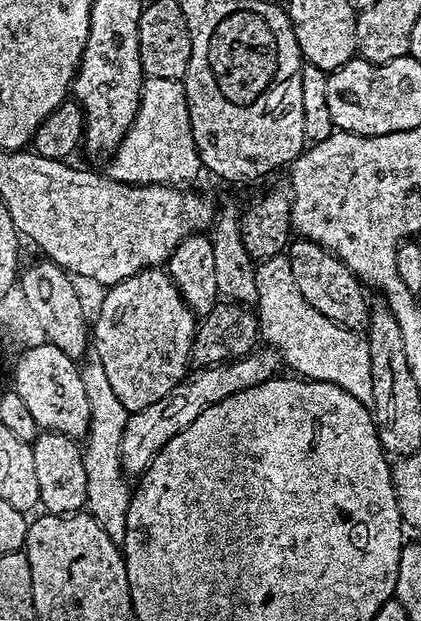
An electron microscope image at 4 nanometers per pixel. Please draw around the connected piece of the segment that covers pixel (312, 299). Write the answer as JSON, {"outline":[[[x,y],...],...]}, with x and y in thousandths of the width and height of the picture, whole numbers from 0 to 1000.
{"outline":[[[703,383],[686,391],[679,411],[694,424],[694,446],[715,483],[822,531],[855,538],[872,530],[879,488],[865,478],[867,459],[846,449],[841,440],[791,406],[779,406],[741,386]]]}

